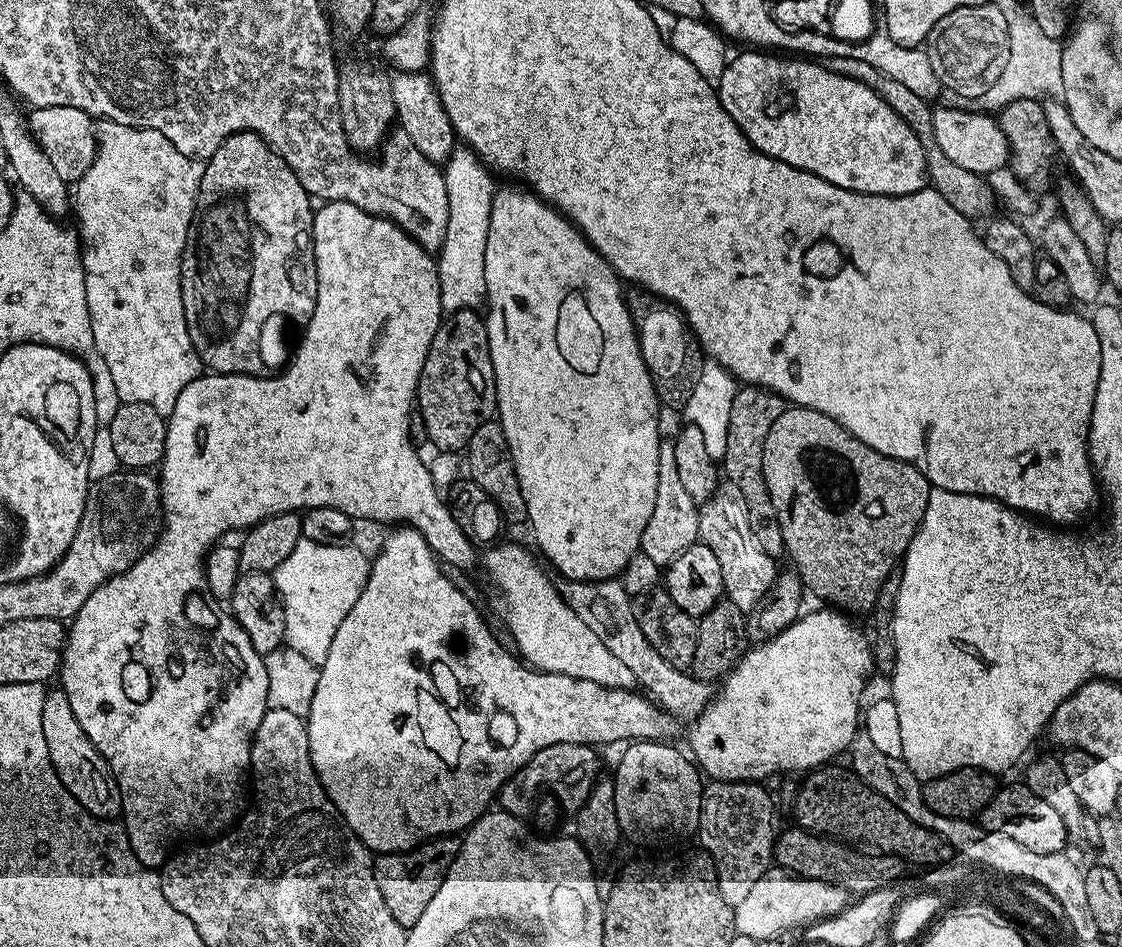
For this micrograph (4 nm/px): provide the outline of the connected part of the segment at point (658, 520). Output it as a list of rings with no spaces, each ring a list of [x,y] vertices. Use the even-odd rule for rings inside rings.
[[[664,442],[658,454],[658,494],[654,498],[654,514],[650,514],[650,522],[646,522],[646,530],[642,530],[640,551],[651,558],[655,564],[667,566],[678,558],[692,544],[697,543],[700,531],[700,510],[690,498],[686,486],[682,486],[682,477],[678,475],[678,465],[674,458],[674,443]]]

